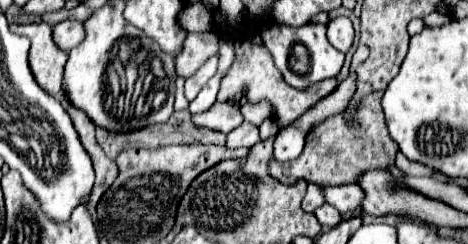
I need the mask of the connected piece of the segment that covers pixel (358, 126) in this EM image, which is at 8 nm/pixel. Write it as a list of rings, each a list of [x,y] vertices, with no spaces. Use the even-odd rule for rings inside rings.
[[[379,90],[379,92],[373,92],[371,96],[367,96],[365,100],[361,100],[361,104],[357,106],[357,112],[353,116],[353,122],[351,122],[351,118],[345,118],[343,114],[329,116],[323,124],[319,124],[317,128],[313,128],[307,134],[305,150],[301,152],[301,156],[297,160],[277,162],[275,158],[271,158],[269,174],[275,180],[279,180],[281,184],[295,184],[297,180],[307,180],[307,182],[319,184],[319,186],[339,186],[339,184],[355,182],[355,178],[365,170],[387,168],[387,164],[391,164],[395,160],[395,154],[399,152],[399,148],[387,132],[383,108],[381,108],[381,96],[383,96],[383,92]],[[327,144],[329,144],[329,166],[325,168],[323,152],[325,152]]]

